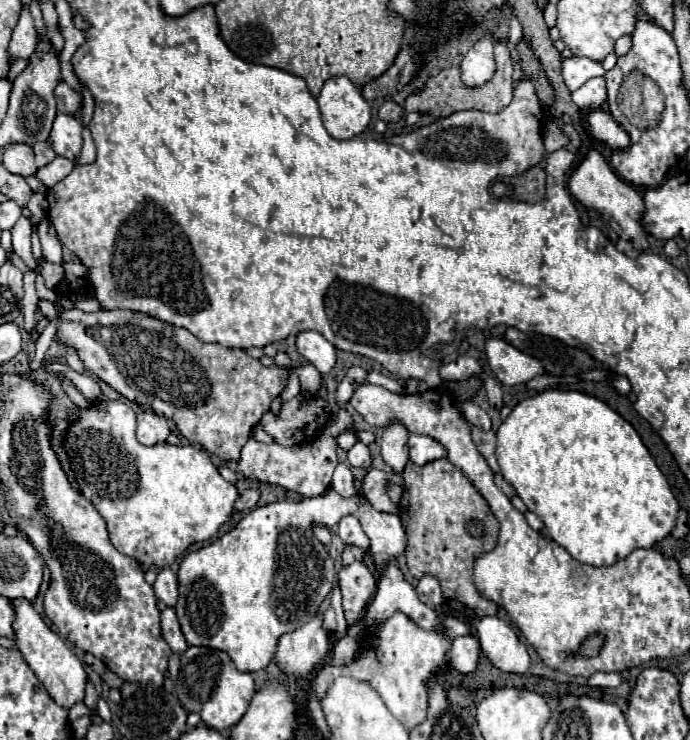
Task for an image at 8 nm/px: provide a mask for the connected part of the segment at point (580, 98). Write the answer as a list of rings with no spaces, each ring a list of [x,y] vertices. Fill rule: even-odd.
[[[592,78],[584,86],[572,92],[572,100],[582,110],[600,110],[606,102],[606,80],[604,78]]]

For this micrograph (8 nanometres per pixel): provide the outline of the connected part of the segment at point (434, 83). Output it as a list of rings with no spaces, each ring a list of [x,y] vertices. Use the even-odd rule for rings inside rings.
[[[508,38],[506,40],[498,40],[494,44],[494,56],[496,56],[496,74],[490,82],[486,82],[482,88],[466,88],[460,80],[460,68],[448,68],[442,70],[440,74],[436,74],[434,78],[430,78],[426,82],[426,86],[416,92],[410,94],[406,98],[406,112],[424,112],[424,114],[432,114],[432,116],[450,116],[454,112],[460,110],[502,110],[510,98],[512,98],[512,58],[510,58],[510,48],[508,48]]]

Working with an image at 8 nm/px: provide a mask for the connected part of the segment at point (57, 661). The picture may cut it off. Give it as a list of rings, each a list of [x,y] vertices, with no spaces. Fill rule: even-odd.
[[[10,600],[14,608],[14,634],[16,634],[16,648],[22,652],[26,664],[36,672],[36,676],[46,686],[48,694],[64,708],[72,708],[76,702],[84,700],[84,684],[86,684],[86,672],[82,662],[76,658],[76,654],[66,646],[66,642],[50,630],[50,626],[44,622],[44,618],[34,610],[34,606],[28,600]]]

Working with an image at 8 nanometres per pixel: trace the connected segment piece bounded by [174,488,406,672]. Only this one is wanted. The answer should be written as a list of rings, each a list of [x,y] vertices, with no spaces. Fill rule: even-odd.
[[[330,488],[330,496],[308,498],[302,504],[296,502],[274,502],[262,508],[254,508],[250,514],[242,518],[242,522],[232,528],[228,534],[218,538],[216,542],[190,552],[178,568],[178,584],[180,596],[176,614],[182,628],[182,634],[190,646],[208,646],[226,652],[240,672],[258,672],[264,670],[276,654],[278,638],[286,632],[292,632],[306,624],[316,612],[324,596],[332,590],[336,580],[336,568],[326,548],[314,538],[314,524],[331,528],[338,524],[348,512],[356,514],[363,524],[363,530],[370,540],[369,552],[376,562],[378,572],[384,572],[392,558],[404,552],[406,534],[398,514],[376,512],[372,504],[362,498],[342,498]]]

